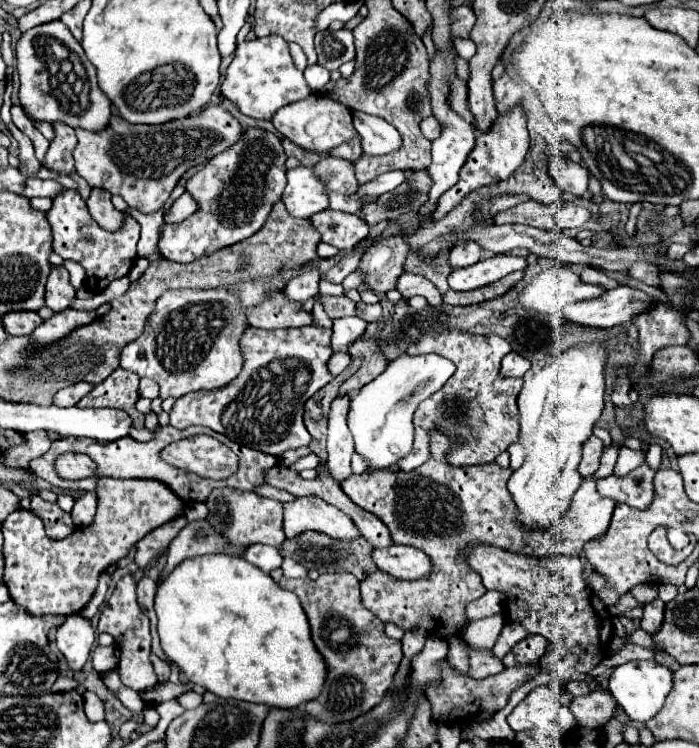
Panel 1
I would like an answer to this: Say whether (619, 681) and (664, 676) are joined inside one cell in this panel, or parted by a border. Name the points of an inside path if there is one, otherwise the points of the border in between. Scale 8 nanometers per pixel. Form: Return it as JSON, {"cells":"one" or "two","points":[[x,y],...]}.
{"cells":"one","points":[[655,674]]}

